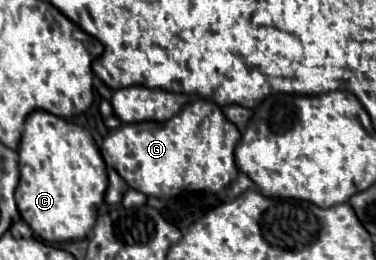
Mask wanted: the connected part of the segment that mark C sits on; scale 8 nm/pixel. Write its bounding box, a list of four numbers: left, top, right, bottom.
[16,110,108,242]

